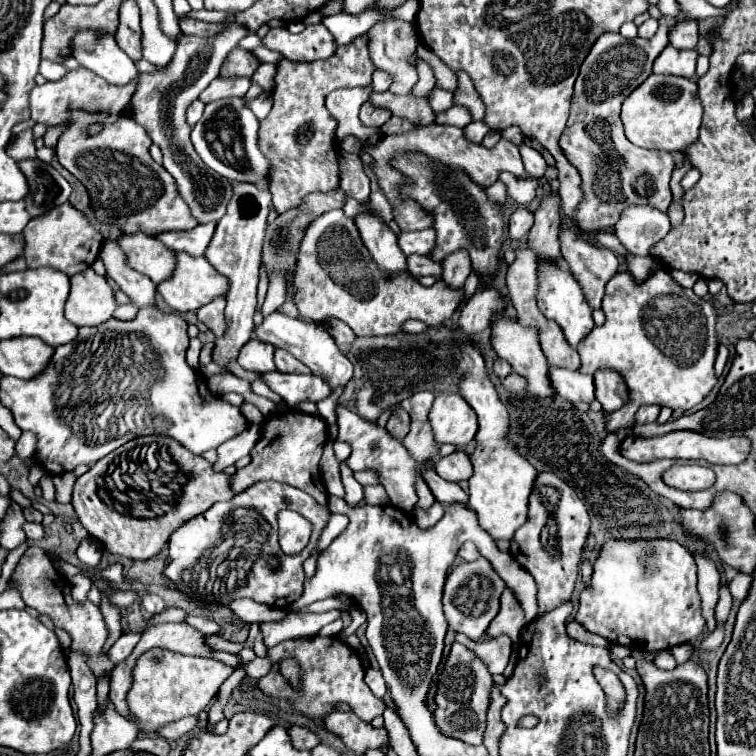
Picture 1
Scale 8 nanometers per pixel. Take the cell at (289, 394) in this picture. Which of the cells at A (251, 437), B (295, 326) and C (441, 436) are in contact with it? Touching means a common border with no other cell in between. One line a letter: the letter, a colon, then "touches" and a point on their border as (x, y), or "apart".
A: apart
B: touches (321, 378)
C: apart

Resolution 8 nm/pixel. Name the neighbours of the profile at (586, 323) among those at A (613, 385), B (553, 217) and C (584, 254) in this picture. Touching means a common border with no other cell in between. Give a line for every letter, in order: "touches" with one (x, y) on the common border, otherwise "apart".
A: apart
B: touches (547, 256)
C: touches (577, 282)

